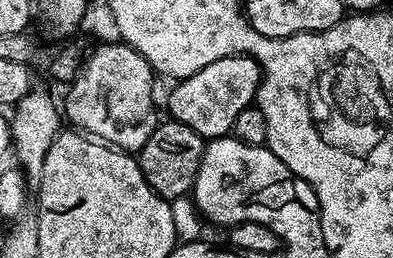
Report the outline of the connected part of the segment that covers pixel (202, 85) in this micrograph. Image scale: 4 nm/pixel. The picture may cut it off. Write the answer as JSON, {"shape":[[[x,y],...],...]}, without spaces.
{"shape":[[[253,56],[218,58],[210,62],[210,66],[202,66],[202,70],[171,85],[167,115],[182,122],[182,126],[190,126],[190,130],[203,136],[205,141],[220,140],[231,133],[234,118],[238,118],[242,110],[253,107],[256,92],[260,89],[261,75],[258,62]]]}

